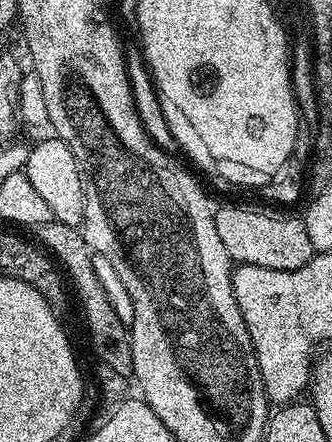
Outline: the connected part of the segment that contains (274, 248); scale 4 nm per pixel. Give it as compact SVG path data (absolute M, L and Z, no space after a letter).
M219 207L215 212L217 234L229 257L239 265L252 263L265 269L301 269L316 254L303 219L291 215L270 215L255 207Z

